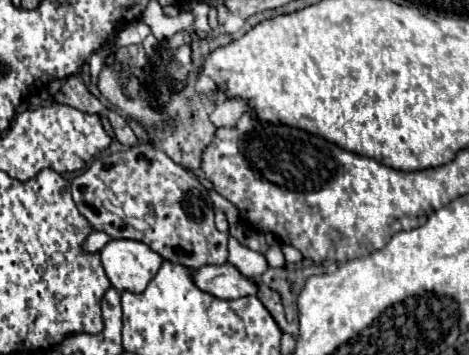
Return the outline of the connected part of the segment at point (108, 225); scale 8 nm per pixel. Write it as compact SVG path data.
M140 143L126 151L96 159L82 175L74 177L72 199L92 229L104 231L112 239L142 241L154 253L172 263L182 263L198 269L204 265L224 265L228 261L228 235L214 227L214 207L206 187L194 177L194 173L174 163L166 153L154 149L150 143Z

